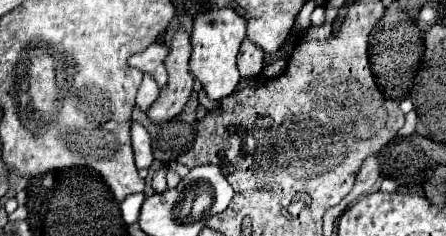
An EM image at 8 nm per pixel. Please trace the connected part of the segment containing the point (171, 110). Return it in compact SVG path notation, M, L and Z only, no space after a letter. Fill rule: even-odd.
M178 31L172 39L170 53L164 61L166 71L168 71L168 85L164 89L160 89L158 99L146 111L146 115L152 123L168 121L184 109L184 105L192 93L192 85L194 85L194 79L188 71L190 51L192 51L190 35L184 31Z

